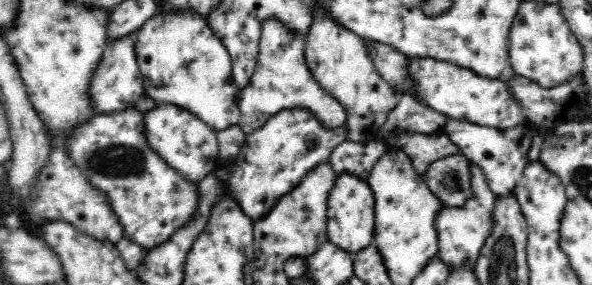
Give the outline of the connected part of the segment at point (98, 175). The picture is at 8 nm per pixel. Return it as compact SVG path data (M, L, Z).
M137 107L99 114L83 123L70 135L69 150L71 159L75 160L75 166L82 168L87 178L99 187L99 190L107 191L111 207L123 224L125 237L143 247L153 248L167 241L175 231L185 227L194 218L202 196L199 195L198 182L185 178L151 147L144 130L143 115L144 112Z

